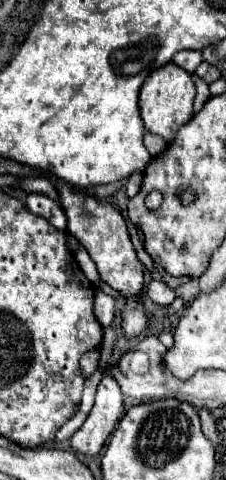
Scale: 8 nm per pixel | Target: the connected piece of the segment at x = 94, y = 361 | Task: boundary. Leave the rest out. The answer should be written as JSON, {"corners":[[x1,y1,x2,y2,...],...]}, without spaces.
{"corners":[[94,350,94,352,86,352,86,354,80,358,80,370,82,370,82,374,84,374,86,378,96,370,96,366,98,366,98,358,100,358,100,352,98,352,98,350]]}

